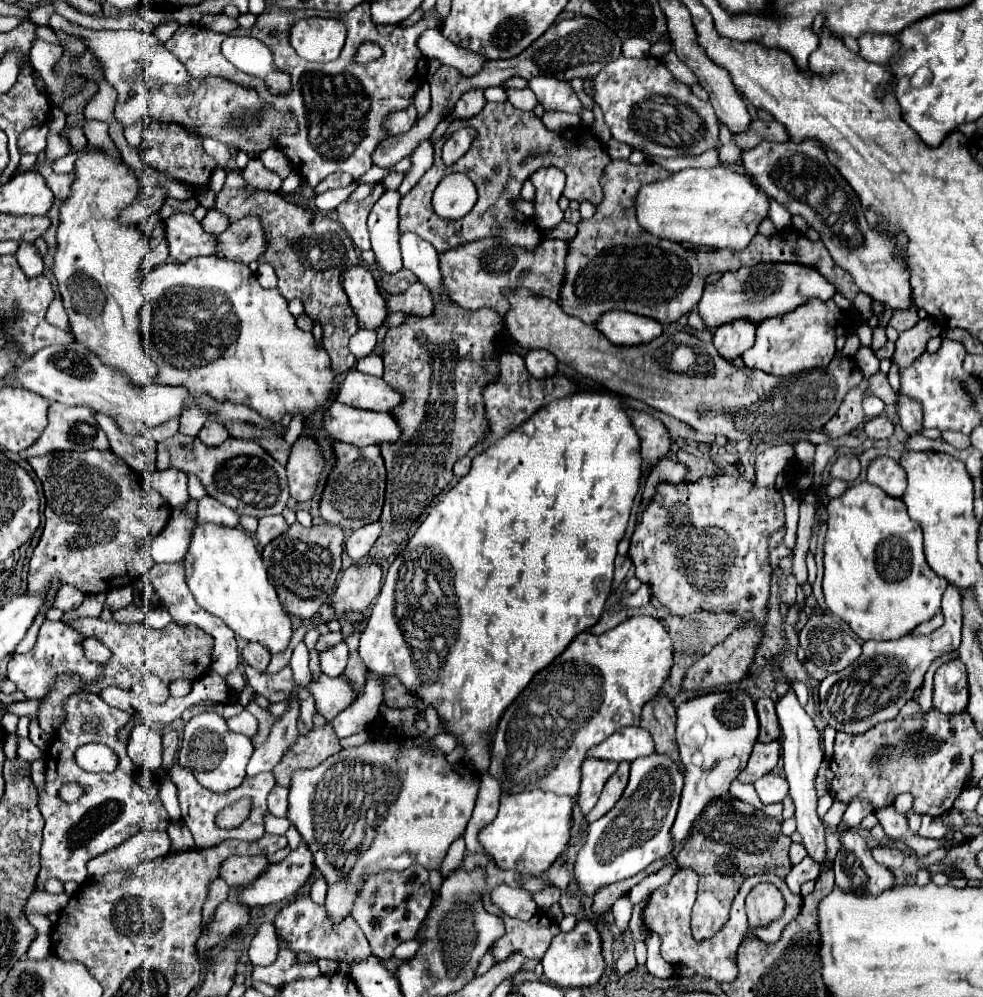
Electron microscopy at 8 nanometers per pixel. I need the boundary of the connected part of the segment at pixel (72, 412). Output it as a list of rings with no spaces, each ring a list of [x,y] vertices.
[[[60,402],[50,404],[48,410],[48,426],[42,436],[28,448],[20,452],[20,458],[28,460],[32,456],[44,456],[46,452],[86,452],[86,450],[110,450],[106,434],[100,430],[98,422],[94,420],[94,412],[86,406],[64,406]]]

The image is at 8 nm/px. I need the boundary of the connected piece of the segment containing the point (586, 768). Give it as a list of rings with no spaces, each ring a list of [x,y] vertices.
[[[592,760],[582,762],[582,784],[578,792],[578,806],[582,816],[586,816],[594,808],[606,780],[614,774],[616,768],[618,768],[616,762],[592,762]]]

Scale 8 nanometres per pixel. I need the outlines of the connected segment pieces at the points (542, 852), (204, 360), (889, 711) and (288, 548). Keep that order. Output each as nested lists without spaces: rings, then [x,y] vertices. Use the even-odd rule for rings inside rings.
[[[538,788],[530,792],[504,794],[500,798],[498,816],[478,834],[480,846],[502,870],[542,876],[542,872],[562,854],[566,842],[570,840],[570,808],[570,796],[556,796],[554,792]]]
[[[214,256],[192,258],[186,264],[168,262],[144,274],[140,288],[146,298],[144,306],[140,308],[140,334],[144,348],[158,366],[158,384],[188,386],[192,398],[206,392],[222,402],[244,402],[258,414],[264,414],[264,418],[276,420],[280,420],[284,414],[302,414],[308,418],[314,410],[328,402],[328,392],[336,376],[328,366],[328,354],[316,348],[312,332],[304,332],[296,326],[284,296],[276,288],[262,288],[256,274],[248,266],[228,260],[214,260]],[[226,276],[232,284],[224,284]],[[212,286],[220,286],[224,292],[218,288],[218,298],[198,298],[202,290],[212,290]],[[234,310],[238,326],[232,326]]]
[[[948,586],[942,600],[944,626],[928,636],[904,636],[888,642],[864,642],[864,654],[846,670],[830,674],[820,682],[820,712],[822,718],[838,732],[864,734],[872,726],[892,720],[900,708],[912,700],[914,692],[922,686],[924,674],[930,664],[948,654],[956,652],[962,634],[962,596],[954,586]]]
[[[300,522],[288,526],[284,534],[280,534],[278,538],[264,546],[262,558],[268,568],[270,582],[274,584],[278,598],[288,614],[308,620],[320,610],[322,604],[326,604],[326,598],[330,598],[336,586],[336,578],[340,574],[342,550],[344,550],[342,526],[312,524],[306,528]]]

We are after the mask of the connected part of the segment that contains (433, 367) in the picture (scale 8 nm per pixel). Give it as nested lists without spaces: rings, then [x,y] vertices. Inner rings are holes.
[[[442,302],[440,310],[434,310],[430,316],[408,316],[404,324],[390,328],[384,336],[384,382],[400,392],[402,402],[392,408],[392,418],[400,426],[400,438],[396,442],[384,442],[380,446],[382,458],[386,462],[388,480],[386,480],[386,500],[380,520],[384,522],[382,536],[376,546],[370,550],[370,558],[384,562],[390,558],[400,544],[406,540],[410,526],[416,518],[432,504],[432,500],[454,482],[452,466],[460,460],[486,432],[482,390],[496,376],[496,358],[498,336],[504,334],[504,318],[492,308],[464,310],[454,302]]]

